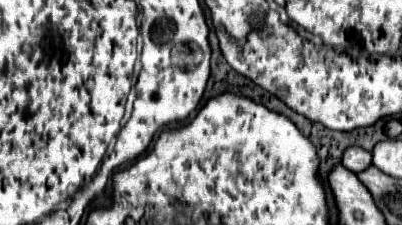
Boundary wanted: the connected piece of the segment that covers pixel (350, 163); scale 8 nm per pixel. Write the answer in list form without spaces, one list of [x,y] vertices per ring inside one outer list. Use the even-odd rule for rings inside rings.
[[[347,147],[341,163],[343,163],[343,167],[347,167],[353,173],[361,173],[365,167],[371,165],[371,153],[361,147]]]

